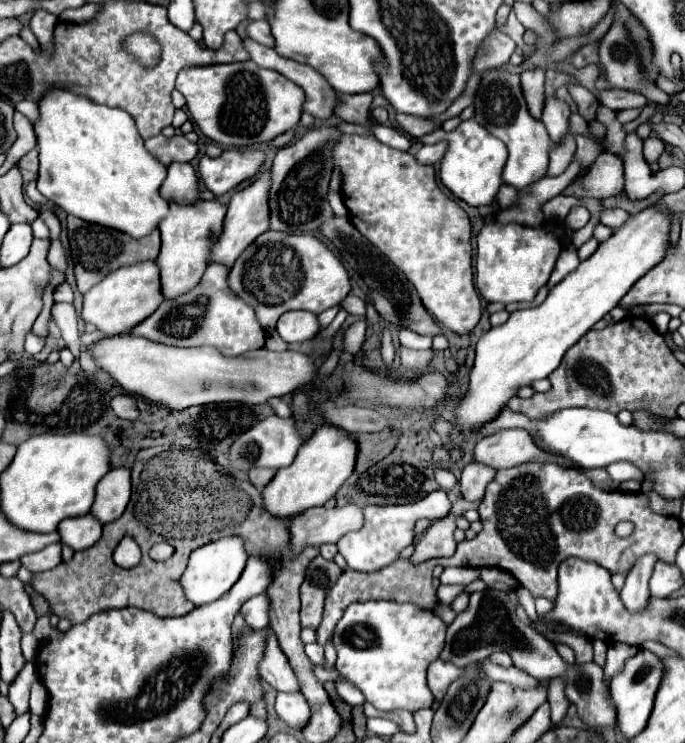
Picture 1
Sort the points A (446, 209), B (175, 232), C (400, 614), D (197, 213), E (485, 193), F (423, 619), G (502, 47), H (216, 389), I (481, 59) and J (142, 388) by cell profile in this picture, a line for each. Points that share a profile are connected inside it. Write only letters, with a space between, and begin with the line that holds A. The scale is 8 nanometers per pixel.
A
B D
C F
E
G I
H J

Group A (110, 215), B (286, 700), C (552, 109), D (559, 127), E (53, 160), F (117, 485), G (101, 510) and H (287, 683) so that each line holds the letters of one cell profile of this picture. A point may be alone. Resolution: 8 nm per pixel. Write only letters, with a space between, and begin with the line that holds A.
A E
B
C D
F G
H

